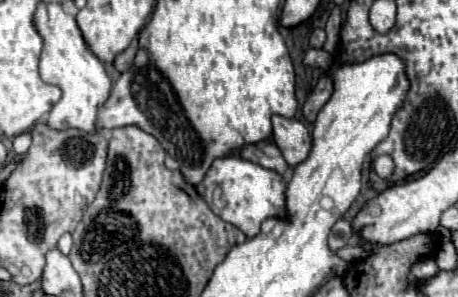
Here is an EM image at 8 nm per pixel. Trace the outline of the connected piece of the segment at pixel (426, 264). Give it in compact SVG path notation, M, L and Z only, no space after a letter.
M422 259L422 261L416 261L410 265L410 273L416 275L418 279L428 279L432 275L436 275L440 269L436 267L436 263L432 259Z

